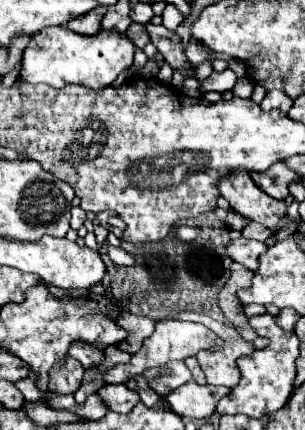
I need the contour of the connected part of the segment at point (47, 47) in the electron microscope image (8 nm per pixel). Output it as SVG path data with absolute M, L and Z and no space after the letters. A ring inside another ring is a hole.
M49 26L31 38L27 50L23 52L23 70L17 82L47 84L57 90L71 84L103 90L133 64L133 52L135 44L117 30L99 30L93 36L83 36L65 26Z

